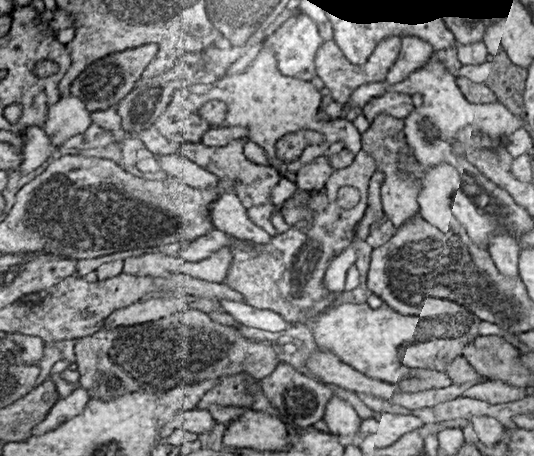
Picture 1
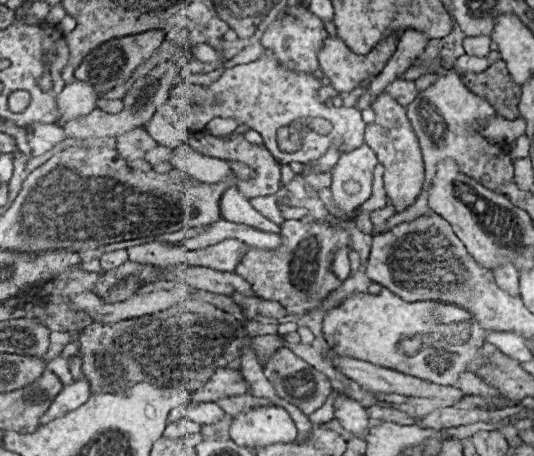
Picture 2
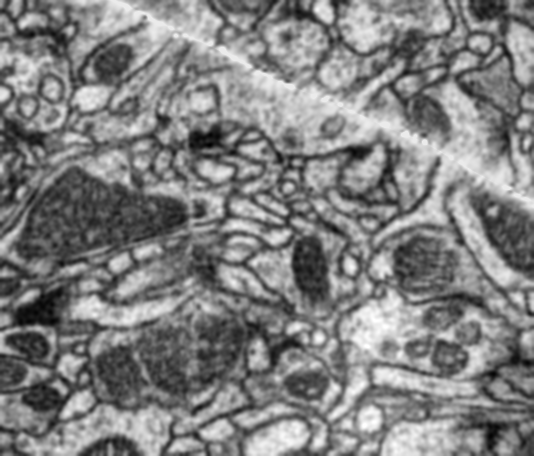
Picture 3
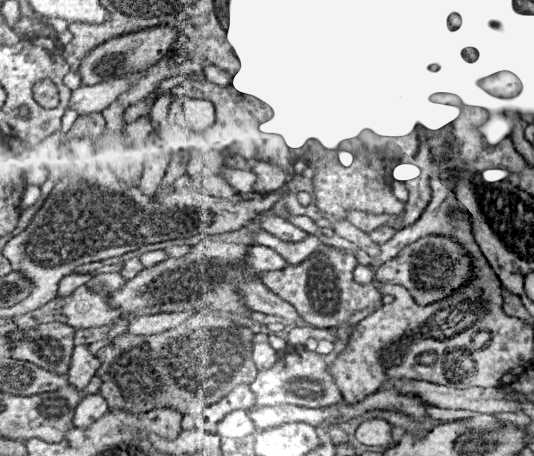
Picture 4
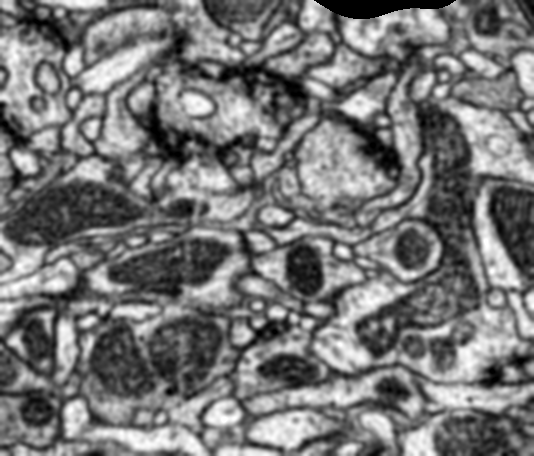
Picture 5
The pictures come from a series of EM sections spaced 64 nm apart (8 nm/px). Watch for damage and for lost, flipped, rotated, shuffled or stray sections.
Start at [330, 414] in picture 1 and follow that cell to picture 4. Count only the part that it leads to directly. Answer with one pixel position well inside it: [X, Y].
[377, 433]

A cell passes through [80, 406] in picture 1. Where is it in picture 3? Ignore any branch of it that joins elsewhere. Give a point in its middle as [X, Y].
[83, 400]

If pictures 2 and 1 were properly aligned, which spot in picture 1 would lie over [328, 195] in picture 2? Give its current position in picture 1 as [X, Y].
[325, 206]

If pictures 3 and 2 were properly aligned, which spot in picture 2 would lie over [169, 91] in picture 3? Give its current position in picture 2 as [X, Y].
[164, 90]

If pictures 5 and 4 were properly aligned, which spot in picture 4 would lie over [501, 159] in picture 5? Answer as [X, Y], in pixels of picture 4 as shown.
[490, 158]

